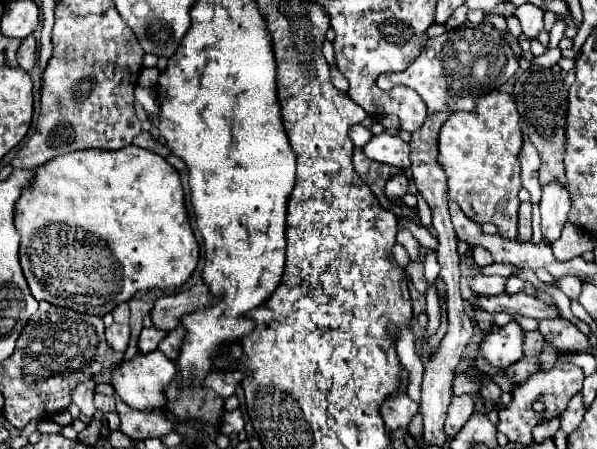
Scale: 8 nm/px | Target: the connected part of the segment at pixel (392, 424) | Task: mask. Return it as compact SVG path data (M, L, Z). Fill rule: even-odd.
M393 394L381 406L381 416L387 432L395 432L399 428L407 428L411 418L419 412L419 404L411 400L407 394Z

